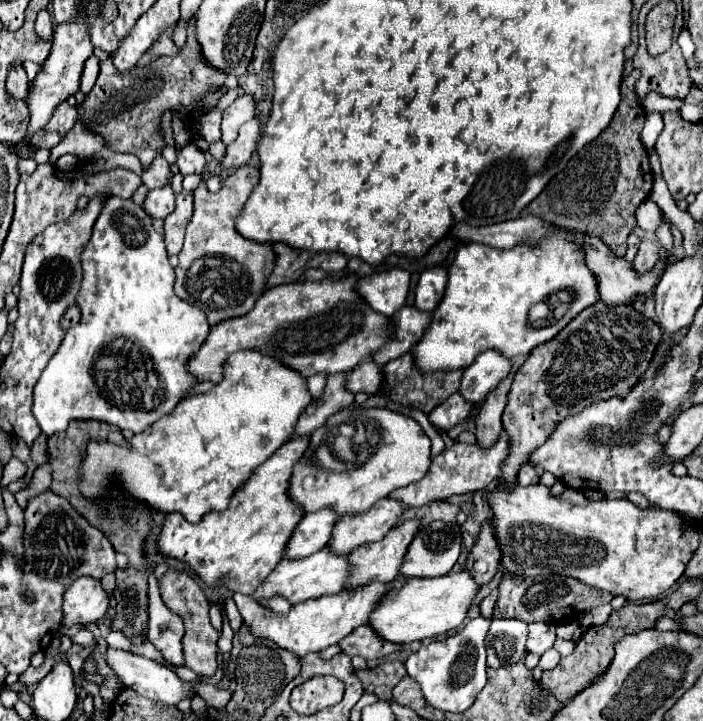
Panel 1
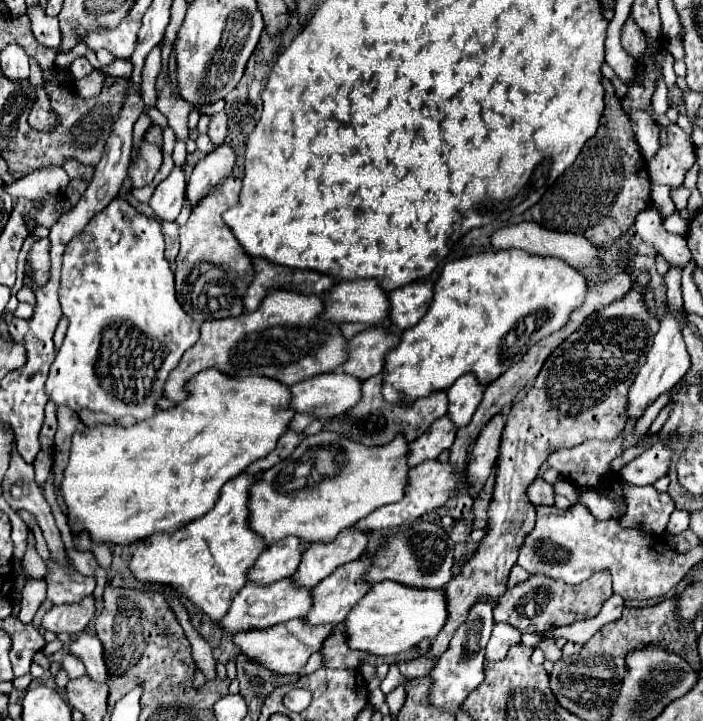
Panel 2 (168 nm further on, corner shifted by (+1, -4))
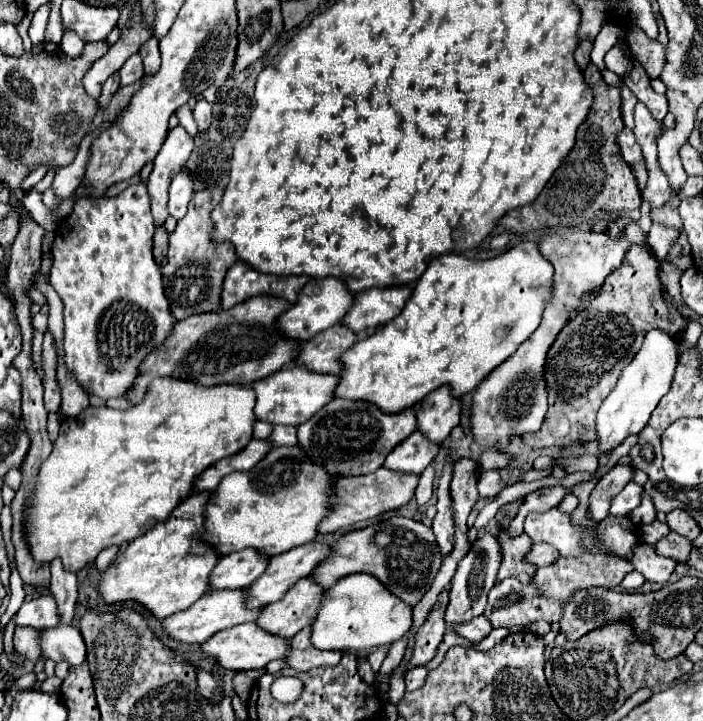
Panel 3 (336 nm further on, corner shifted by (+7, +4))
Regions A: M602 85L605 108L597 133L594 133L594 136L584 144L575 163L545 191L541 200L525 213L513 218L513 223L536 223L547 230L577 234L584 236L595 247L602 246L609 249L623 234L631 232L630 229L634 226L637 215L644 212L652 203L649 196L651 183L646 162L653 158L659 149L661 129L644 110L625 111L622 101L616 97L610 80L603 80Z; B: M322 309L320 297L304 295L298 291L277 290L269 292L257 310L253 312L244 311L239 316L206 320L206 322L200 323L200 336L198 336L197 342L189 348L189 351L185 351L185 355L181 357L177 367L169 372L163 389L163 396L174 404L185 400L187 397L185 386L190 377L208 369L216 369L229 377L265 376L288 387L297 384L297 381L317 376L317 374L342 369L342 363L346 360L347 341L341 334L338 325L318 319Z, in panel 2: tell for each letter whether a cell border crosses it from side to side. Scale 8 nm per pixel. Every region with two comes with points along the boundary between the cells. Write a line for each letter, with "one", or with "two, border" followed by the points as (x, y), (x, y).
A: two, border (627, 111), (634, 140), (645, 162)
B: one

